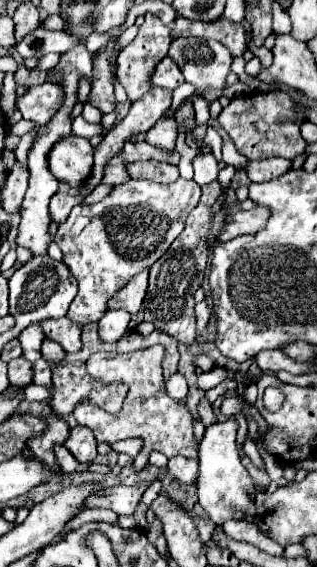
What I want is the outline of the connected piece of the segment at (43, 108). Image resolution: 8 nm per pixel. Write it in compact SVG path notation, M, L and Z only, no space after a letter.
M51 82L31 86L29 92L17 102L23 118L33 120L39 126L51 122L51 118L59 112L59 106L63 106L63 88Z

